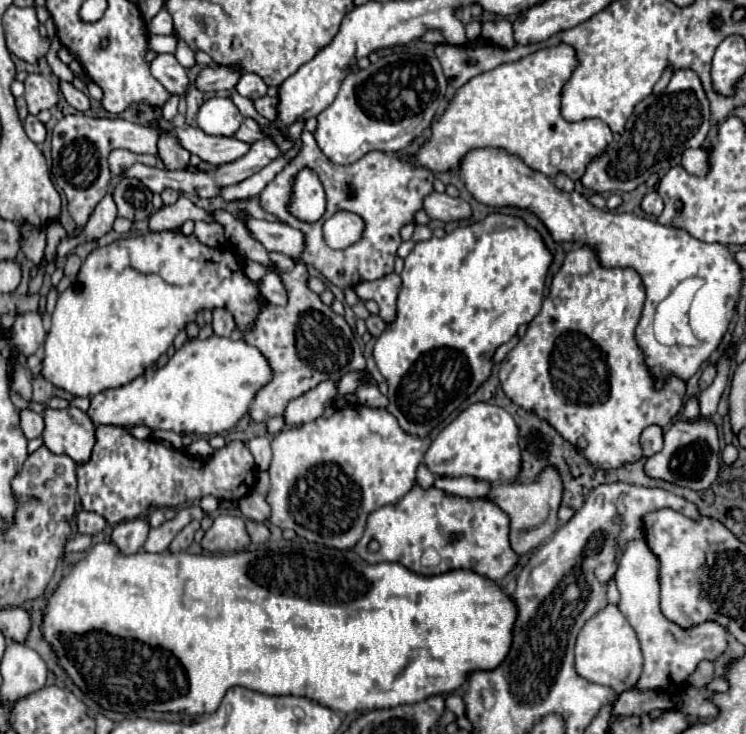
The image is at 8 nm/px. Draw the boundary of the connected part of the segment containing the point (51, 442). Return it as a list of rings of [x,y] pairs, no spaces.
[[[77,407],[45,409],[45,447],[57,455],[69,455],[77,465],[87,463],[95,443],[95,425]]]

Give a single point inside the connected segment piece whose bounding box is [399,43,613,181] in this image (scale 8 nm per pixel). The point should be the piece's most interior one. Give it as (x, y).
(515, 107)

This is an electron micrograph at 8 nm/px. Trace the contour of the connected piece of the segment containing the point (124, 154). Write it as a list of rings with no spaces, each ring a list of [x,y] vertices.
[[[113,149],[111,155],[109,155],[109,169],[111,169],[113,175],[121,175],[125,169],[129,169],[135,163],[155,167],[157,157],[155,155],[137,155],[137,153],[131,153],[127,149]]]

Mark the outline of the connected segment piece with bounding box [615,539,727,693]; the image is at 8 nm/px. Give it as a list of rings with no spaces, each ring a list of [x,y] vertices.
[[[643,539],[627,541],[617,565],[615,581],[621,593],[619,611],[635,629],[643,651],[643,673],[635,685],[637,691],[669,691],[677,693],[687,677],[703,659],[715,661],[727,649],[727,631],[717,623],[703,623],[693,629],[681,629],[667,621],[659,609],[659,561]]]

